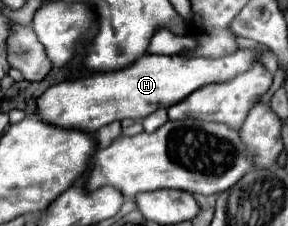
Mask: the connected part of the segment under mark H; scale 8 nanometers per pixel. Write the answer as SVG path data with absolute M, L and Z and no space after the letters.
M247 48L225 58L183 58L179 54L177 56L147 54L145 58L139 58L133 66L127 66L125 70L65 80L47 88L37 98L37 118L51 126L59 126L65 130L83 130L87 134L93 134L109 122L123 118L141 120L151 112L155 112L157 108L177 104L199 86L225 82L249 70L249 66L257 60L259 52Z

